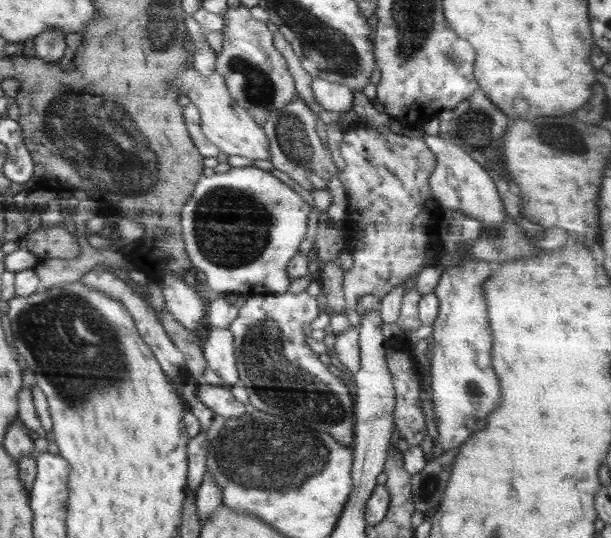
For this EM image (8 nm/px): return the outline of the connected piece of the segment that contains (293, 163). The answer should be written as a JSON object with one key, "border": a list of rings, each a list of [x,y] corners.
{"border":[[[299,93],[282,109],[273,110],[269,114],[269,119],[266,119],[263,124],[269,142],[270,162],[310,194],[314,194],[316,190],[328,188],[328,181],[338,168],[332,160],[331,150],[324,149],[315,128],[314,113],[304,103]]]}

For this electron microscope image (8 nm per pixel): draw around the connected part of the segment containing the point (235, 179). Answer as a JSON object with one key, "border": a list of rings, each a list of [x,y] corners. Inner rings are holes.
{"border":[[[254,164],[232,167],[232,172],[228,170],[212,176],[203,175],[181,214],[188,260],[197,271],[206,274],[206,286],[210,291],[220,295],[237,293],[251,297],[286,292],[291,281],[287,271],[288,262],[300,253],[299,247],[306,238],[311,210],[312,207],[304,202],[298,192],[278,180],[270,171],[255,167]]]}

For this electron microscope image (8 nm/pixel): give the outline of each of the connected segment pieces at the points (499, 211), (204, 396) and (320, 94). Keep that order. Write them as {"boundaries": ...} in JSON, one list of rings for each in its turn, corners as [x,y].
{"boundaries":[[[[425,135],[423,139],[437,158],[428,187],[432,189],[432,196],[438,202],[441,212],[460,211],[470,219],[482,221],[483,228],[502,225],[508,220],[494,181],[486,170],[450,140],[444,140],[439,135]]],[[[201,381],[197,388],[197,399],[221,417],[235,419],[247,413],[246,406],[234,398],[229,386]]],[[[314,78],[312,90],[318,104],[332,112],[345,112],[353,107],[353,90],[347,86]]]]}

